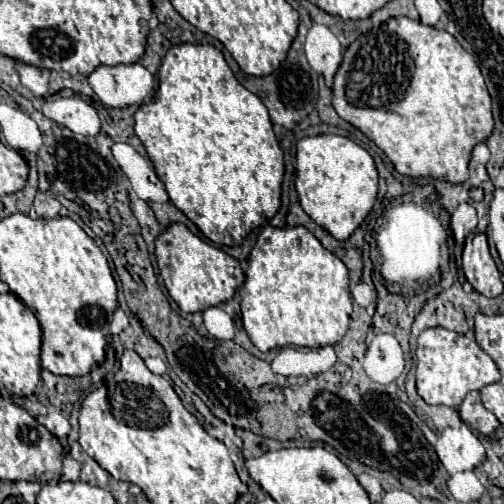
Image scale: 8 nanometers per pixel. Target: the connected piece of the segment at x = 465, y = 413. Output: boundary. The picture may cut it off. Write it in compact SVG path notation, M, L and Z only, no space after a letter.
M469 392L459 406L461 420L475 432L483 436L491 436L499 428L499 420L481 404L479 392Z

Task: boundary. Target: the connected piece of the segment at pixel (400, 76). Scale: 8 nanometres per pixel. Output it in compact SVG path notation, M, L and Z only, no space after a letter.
M405 16L389 18L377 30L359 36L345 52L333 84L335 112L373 140L403 176L433 176L445 182L469 178L469 158L477 142L493 130L491 96L473 56L445 30L437 30Z

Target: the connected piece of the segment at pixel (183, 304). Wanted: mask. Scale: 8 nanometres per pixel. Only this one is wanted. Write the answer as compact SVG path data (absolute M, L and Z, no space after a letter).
M171 224L155 240L155 256L171 298L183 312L203 312L211 306L233 298L235 290L245 282L239 262L217 246L195 236L185 224Z

